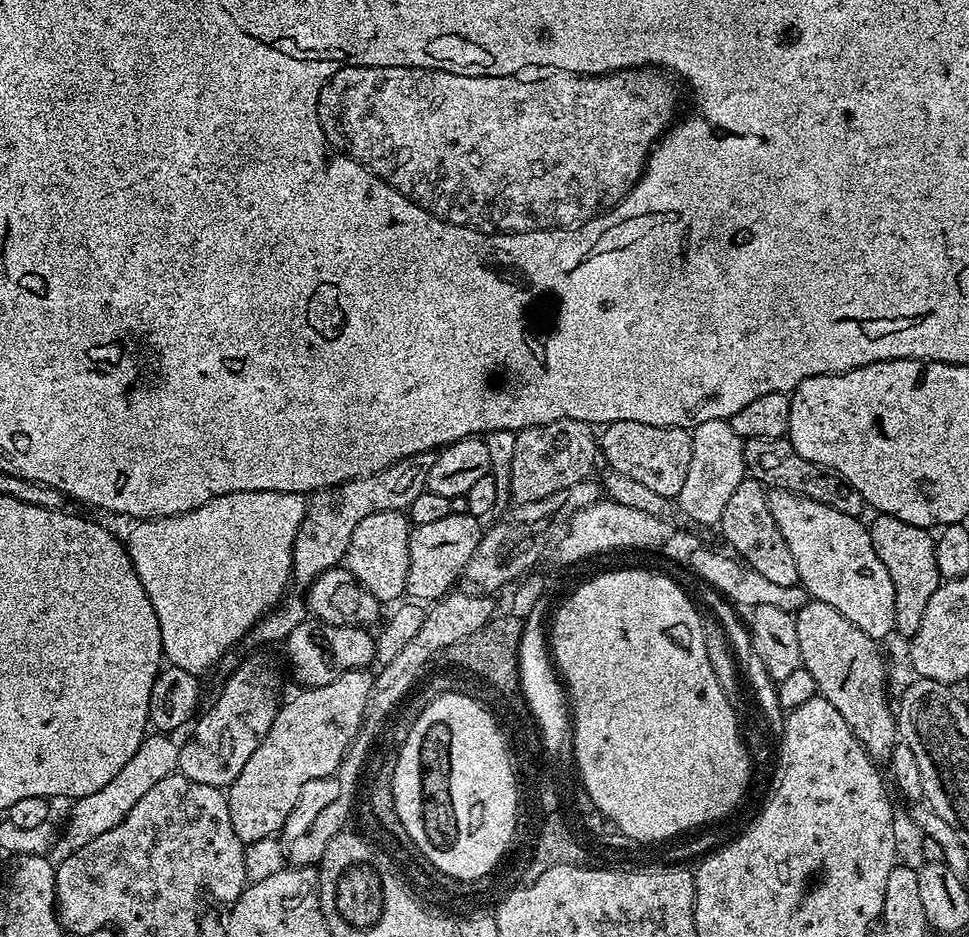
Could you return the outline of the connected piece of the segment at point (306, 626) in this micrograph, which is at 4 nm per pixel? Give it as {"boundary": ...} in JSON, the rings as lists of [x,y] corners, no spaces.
{"boundary":[[[306,618],[294,630],[290,630],[282,648],[288,655],[288,668],[301,689],[326,686],[342,674],[364,670],[378,656],[378,640],[367,627],[354,624],[326,624],[323,620]]]}

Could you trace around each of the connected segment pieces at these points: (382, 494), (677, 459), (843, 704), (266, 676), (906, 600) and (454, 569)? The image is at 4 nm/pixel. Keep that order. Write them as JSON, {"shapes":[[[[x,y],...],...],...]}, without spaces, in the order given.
{"shapes":[[[[419,452],[410,458],[394,462],[381,472],[360,476],[356,480],[336,484],[333,488],[323,488],[320,492],[311,493],[306,500],[302,526],[298,526],[298,534],[292,547],[292,580],[301,586],[307,586],[320,573],[337,567],[348,552],[354,526],[358,526],[362,518],[370,518],[370,514],[375,512],[407,510],[410,502],[414,502],[418,494],[426,491],[430,466],[434,466],[435,461],[436,457],[432,452]]],[[[614,422],[603,425],[598,436],[598,452],[613,472],[621,472],[634,482],[642,482],[654,494],[679,497],[686,474],[690,474],[692,434],[687,428],[650,426],[646,422]]],[[[809,599],[808,603],[796,609],[796,629],[798,630],[798,650],[802,667],[810,670],[816,683],[816,691],[824,696],[846,718],[846,726],[854,734],[854,738],[862,745],[864,751],[873,762],[886,762],[898,742],[898,725],[894,708],[888,705],[888,672],[884,669],[884,656],[880,653],[881,645],[871,640],[850,618],[842,618],[834,606],[826,606],[826,602]]],[[[246,657],[229,674],[216,701],[199,713],[198,719],[191,725],[193,728],[188,741],[180,744],[179,775],[194,782],[202,782],[206,786],[227,789],[238,778],[238,774],[242,774],[242,766],[246,766],[250,754],[258,750],[270,726],[274,726],[274,718],[280,713],[281,703],[280,676],[276,673],[271,658]]],[[[883,514],[868,528],[874,546],[874,554],[882,558],[886,566],[886,574],[890,574],[890,582],[894,582],[894,622],[895,631],[901,632],[904,638],[911,638],[922,626],[922,613],[934,595],[934,590],[942,583],[938,570],[938,562],[934,558],[936,541],[933,533],[927,528],[910,526],[910,522],[902,522],[902,518],[894,518]]],[[[464,510],[453,511],[451,516],[430,522],[427,526],[415,525],[408,534],[410,570],[406,574],[407,595],[416,602],[435,602],[453,591],[455,584],[452,583],[463,577],[470,554],[478,550],[481,531],[481,521]]]]}

